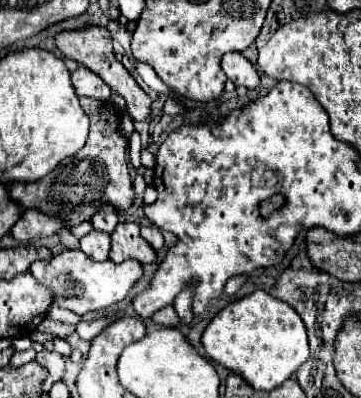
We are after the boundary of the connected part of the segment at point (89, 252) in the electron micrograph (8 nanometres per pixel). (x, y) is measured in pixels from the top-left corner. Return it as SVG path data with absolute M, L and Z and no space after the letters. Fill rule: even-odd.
M91 231L85 237L81 237L81 251L95 261L105 261L109 255L109 247L111 247L111 235L107 233Z

